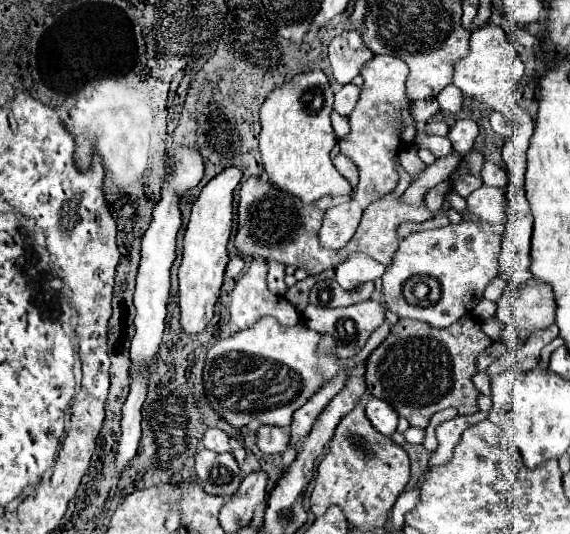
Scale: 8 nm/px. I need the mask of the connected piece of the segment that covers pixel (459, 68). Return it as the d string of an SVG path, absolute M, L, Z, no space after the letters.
M481 24L471 28L469 38L469 54L463 58L463 62L455 64L453 84L469 98L475 98L483 104L487 104L493 110L505 110L507 100L513 98L517 82L523 76L523 62L515 54L513 44L507 40L505 32L495 24Z

